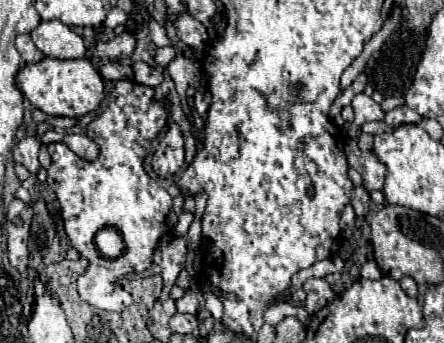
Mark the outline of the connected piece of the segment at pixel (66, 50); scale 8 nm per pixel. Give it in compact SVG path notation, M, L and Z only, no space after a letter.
M43 20L33 32L31 38L35 46L51 58L67 60L67 58L83 58L85 44L83 38L77 36L69 26L59 20Z

